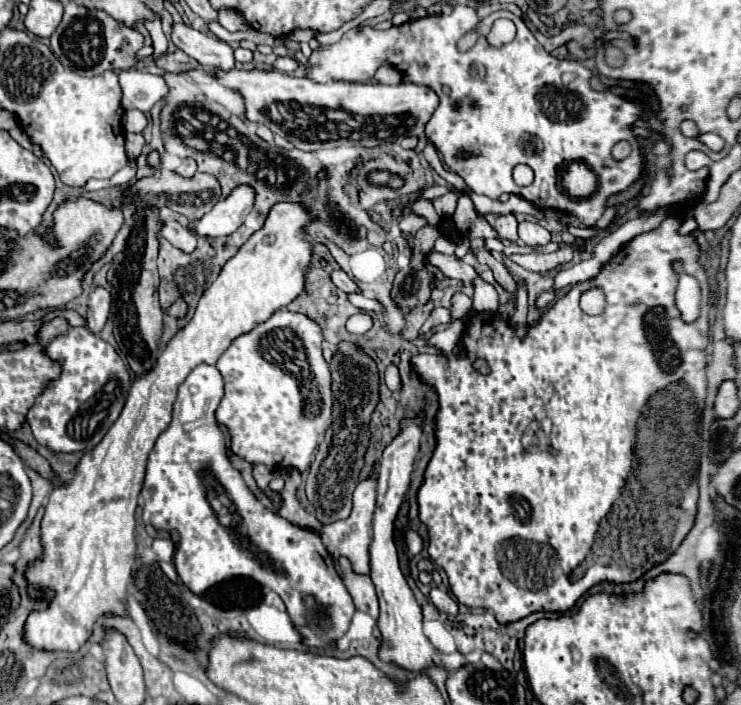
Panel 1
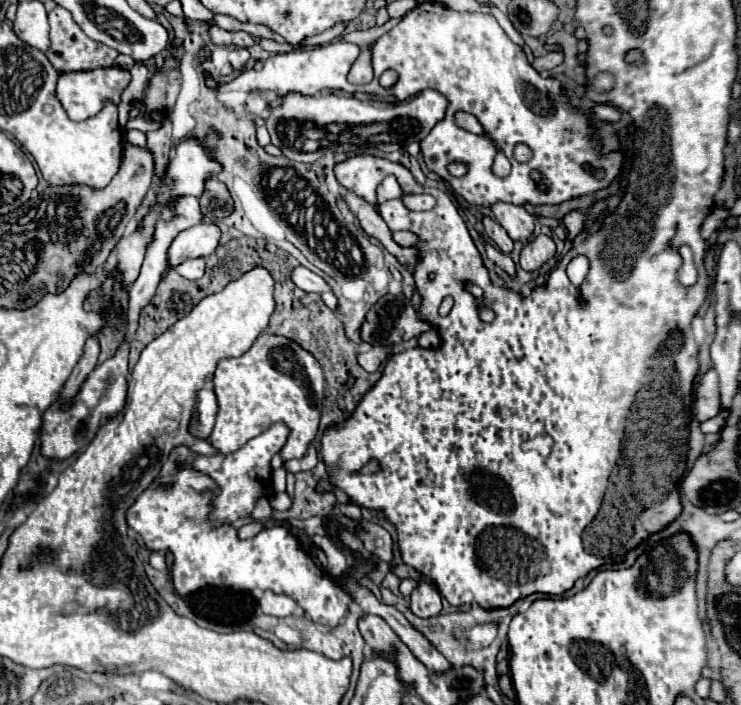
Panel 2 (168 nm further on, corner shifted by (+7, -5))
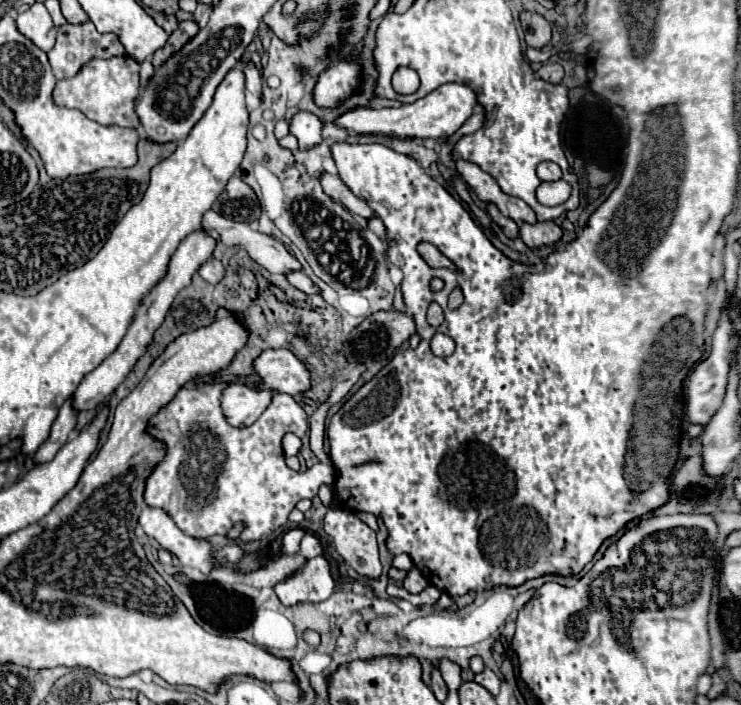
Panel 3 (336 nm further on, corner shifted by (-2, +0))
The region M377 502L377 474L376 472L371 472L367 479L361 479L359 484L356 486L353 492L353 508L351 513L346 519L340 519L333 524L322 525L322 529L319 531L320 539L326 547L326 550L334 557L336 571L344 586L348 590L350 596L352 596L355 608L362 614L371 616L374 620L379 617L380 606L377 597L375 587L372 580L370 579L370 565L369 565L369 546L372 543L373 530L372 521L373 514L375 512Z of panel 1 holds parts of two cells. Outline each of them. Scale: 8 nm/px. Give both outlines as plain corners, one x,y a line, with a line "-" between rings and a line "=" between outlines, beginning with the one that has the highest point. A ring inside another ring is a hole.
371,472
367,479
361,479
353,492
353,508
346,519
340,519
333,524
322,525
319,531
320,539
326,550
334,557
348,558
352,570
356,574
369,575
369,546
372,543
372,521
377,502
377,474
=
348,558
335,559
336,571
344,586
352,596
355,608
362,614
371,616
374,620
379,617
380,606
375,587
369,575
356,574

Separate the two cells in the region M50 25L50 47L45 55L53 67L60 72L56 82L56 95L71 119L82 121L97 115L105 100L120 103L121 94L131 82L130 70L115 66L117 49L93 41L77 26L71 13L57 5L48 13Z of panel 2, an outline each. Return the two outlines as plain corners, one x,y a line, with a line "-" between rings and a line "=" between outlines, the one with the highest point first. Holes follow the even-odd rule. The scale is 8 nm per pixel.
57,5
55,9
48,13
48,22
50,25
50,47
45,55
60,74
109,69
109,67
115,66
115,58
120,54
117,49
87,37
81,27
77,26
71,13
64,7
=
121,66
109,69
96,69
94,71
79,71
62,73
56,82
56,95
71,119
82,121
97,115
101,111
105,100
120,103
121,94
131,82
130,70

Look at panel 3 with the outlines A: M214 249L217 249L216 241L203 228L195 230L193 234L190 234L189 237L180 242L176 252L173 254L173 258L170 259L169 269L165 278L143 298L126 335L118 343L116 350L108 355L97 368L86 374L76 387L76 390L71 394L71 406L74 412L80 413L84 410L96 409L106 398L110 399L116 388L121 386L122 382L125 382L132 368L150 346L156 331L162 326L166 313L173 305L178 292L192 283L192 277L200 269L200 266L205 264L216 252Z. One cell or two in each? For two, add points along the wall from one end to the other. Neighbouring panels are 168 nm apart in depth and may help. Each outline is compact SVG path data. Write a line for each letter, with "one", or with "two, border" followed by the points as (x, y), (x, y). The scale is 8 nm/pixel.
A: one

